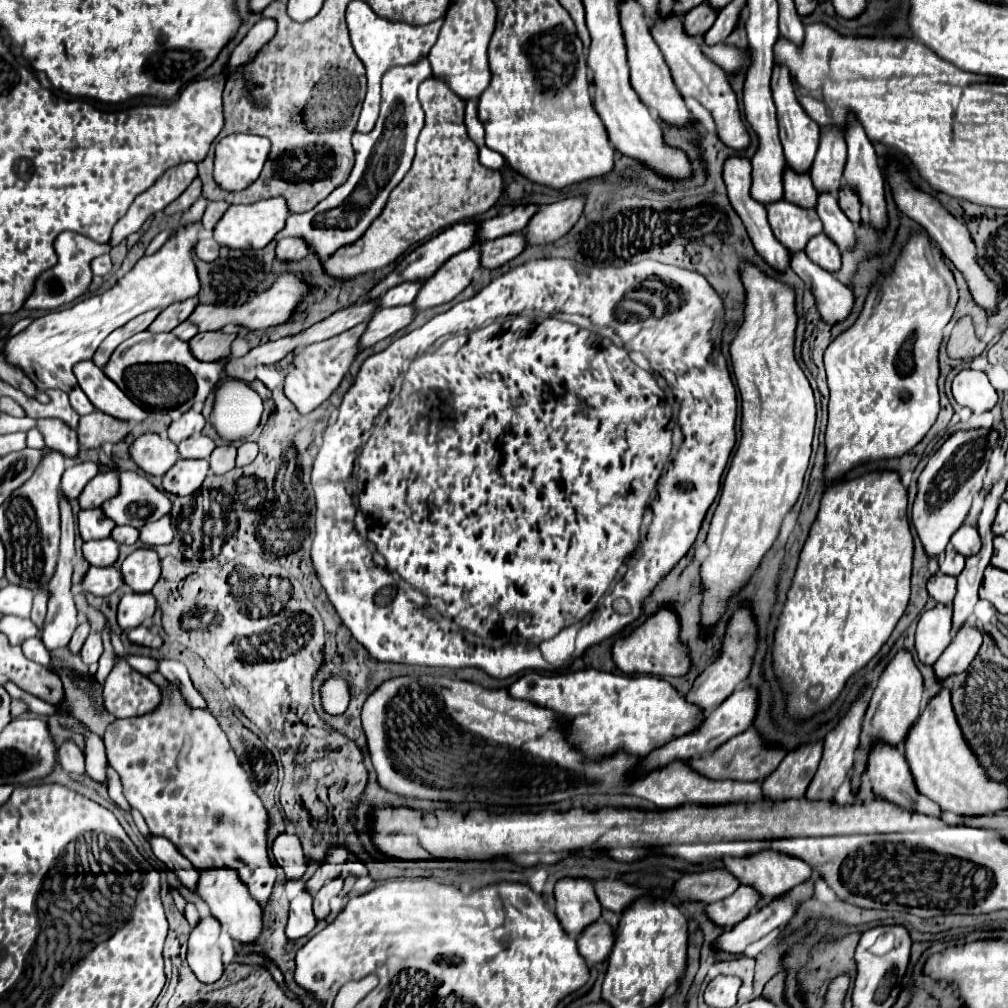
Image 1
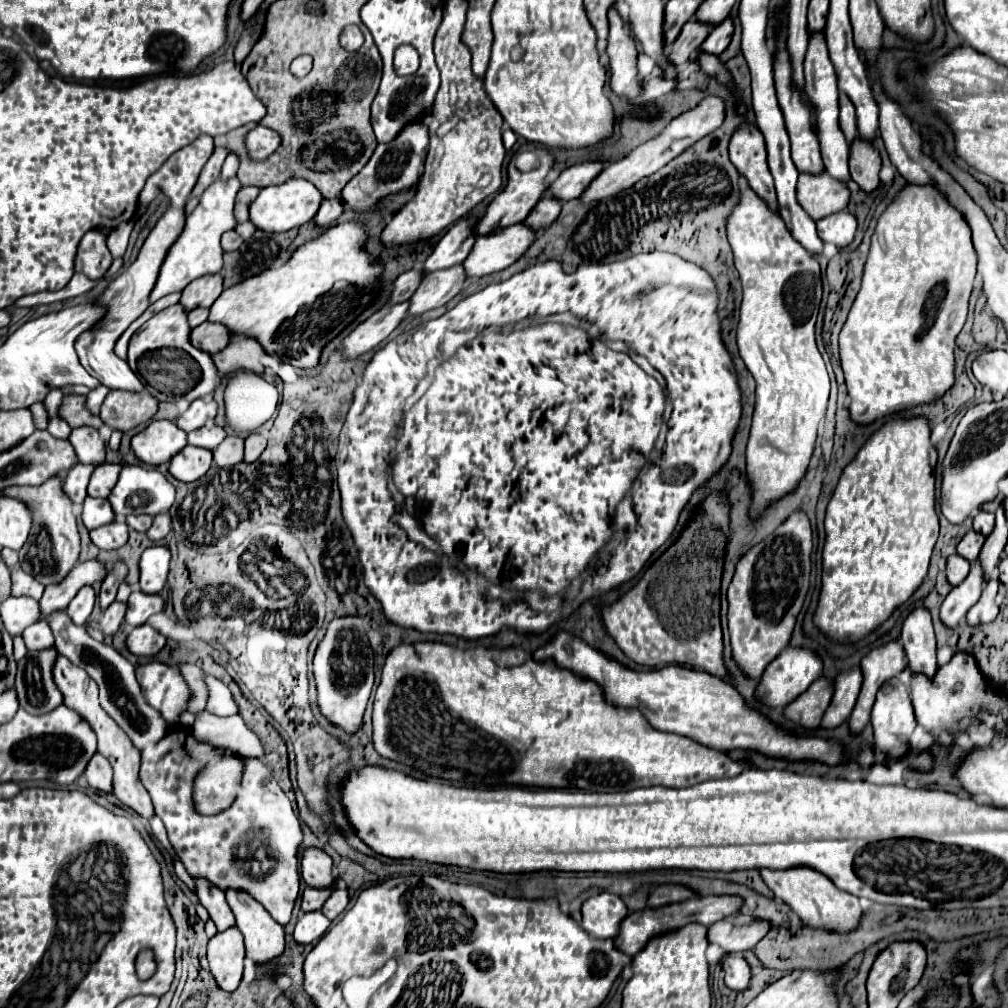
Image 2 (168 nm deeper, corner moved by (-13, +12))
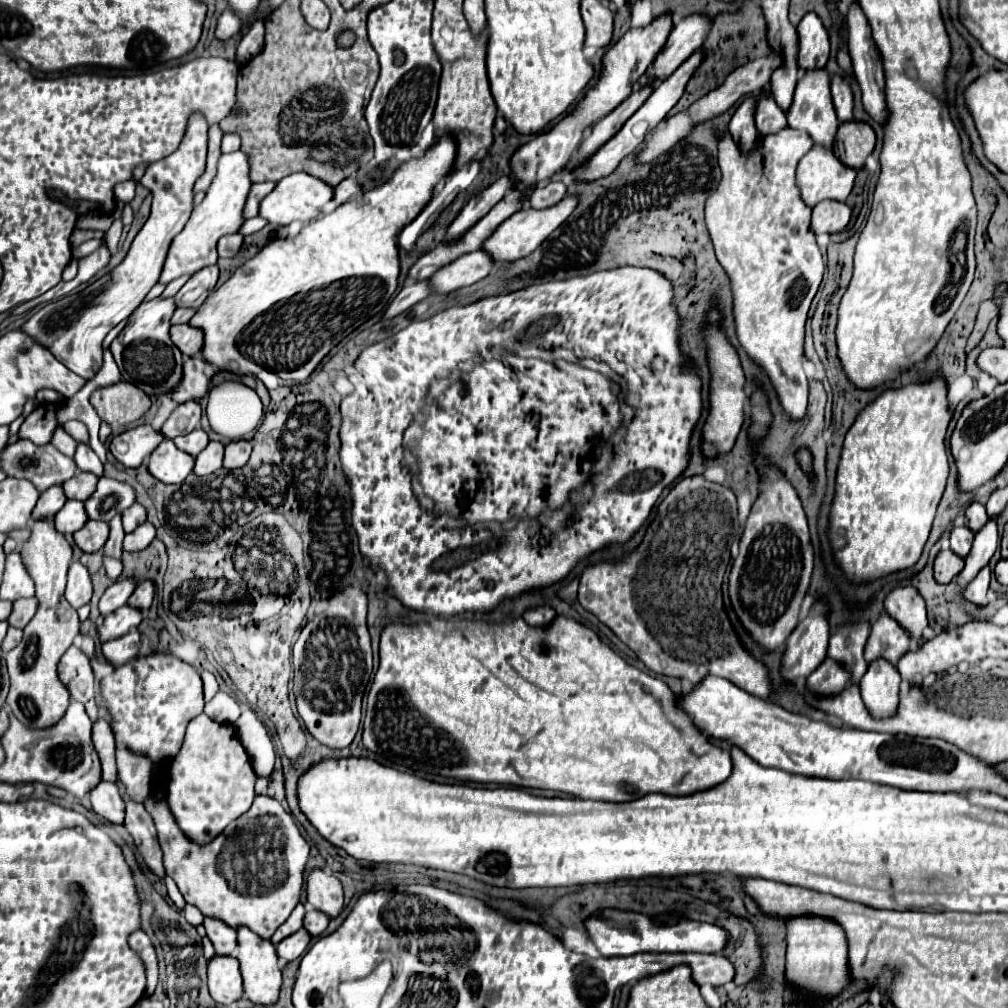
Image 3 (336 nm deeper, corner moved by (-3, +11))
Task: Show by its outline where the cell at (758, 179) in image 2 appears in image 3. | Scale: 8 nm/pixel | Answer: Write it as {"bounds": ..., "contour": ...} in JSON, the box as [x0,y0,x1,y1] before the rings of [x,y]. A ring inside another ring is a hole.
{"bounds":[729,95,759,151],"contour":[[[751,95],[747,97],[739,109],[735,111],[731,123],[729,123],[729,133],[735,137],[735,141],[739,141],[739,145],[743,145],[743,151],[751,149],[751,145],[755,145],[759,133],[755,127],[755,111],[757,111],[757,103],[759,97]]]}

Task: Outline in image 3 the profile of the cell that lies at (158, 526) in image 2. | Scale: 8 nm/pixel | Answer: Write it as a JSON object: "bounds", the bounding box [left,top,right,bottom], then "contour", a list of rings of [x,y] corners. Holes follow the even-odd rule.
{"bounds":[123,521,155,551],"contour":[[[145,521],[135,531],[125,535],[123,551],[143,551],[153,539],[155,539],[155,527],[149,521]]]}

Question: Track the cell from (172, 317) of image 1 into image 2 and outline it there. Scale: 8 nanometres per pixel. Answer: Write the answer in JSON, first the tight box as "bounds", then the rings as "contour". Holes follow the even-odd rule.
{"bounds":[179,274,223,312],"contour":[[[219,274],[203,276],[185,286],[179,304],[185,308],[185,312],[191,312],[195,308],[211,308],[211,304],[219,298],[221,292],[223,280]]]}

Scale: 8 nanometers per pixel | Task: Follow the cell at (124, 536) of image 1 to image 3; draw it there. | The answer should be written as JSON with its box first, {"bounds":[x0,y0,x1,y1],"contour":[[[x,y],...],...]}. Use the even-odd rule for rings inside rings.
{"bounds":[123,503,147,533],"contour":[[[135,503],[135,505],[131,505],[129,509],[125,509],[125,513],[123,513],[123,527],[125,527],[125,531],[129,533],[129,531],[133,531],[135,527],[139,527],[141,523],[145,523],[145,519],[147,519],[145,507],[139,505],[139,503]]]}

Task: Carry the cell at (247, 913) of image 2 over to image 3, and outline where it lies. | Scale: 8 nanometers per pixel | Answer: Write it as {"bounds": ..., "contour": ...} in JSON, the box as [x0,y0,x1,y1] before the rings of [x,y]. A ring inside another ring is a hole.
{"bounds":[235,929,283,1007],"contour":[[[237,929],[237,941],[235,957],[241,965],[245,997],[259,1007],[275,1005],[279,1001],[283,977],[273,943],[255,937],[249,929]]]}

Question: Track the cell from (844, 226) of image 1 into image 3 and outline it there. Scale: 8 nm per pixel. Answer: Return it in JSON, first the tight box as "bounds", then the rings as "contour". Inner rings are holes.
{"bounds":[787,69,839,147],"contour":[[[815,69],[815,73],[801,73],[801,79],[795,89],[795,97],[791,107],[787,109],[787,123],[793,129],[805,129],[811,133],[815,143],[825,143],[831,147],[831,141],[835,139],[835,129],[839,127],[833,101],[831,101],[831,91],[829,91],[829,73],[825,69]]]}

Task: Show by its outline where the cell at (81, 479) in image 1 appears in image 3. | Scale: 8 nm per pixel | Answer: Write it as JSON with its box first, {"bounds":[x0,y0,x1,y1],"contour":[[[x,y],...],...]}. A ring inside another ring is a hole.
{"bounds":[31,485,67,521],"contour":[[[55,485],[55,487],[43,491],[41,497],[39,497],[39,501],[37,501],[37,505],[35,505],[35,509],[33,509],[33,513],[31,513],[31,519],[33,521],[53,519],[55,513],[65,505],[65,501],[67,501],[67,497],[63,497],[61,485],[59,487]]]}

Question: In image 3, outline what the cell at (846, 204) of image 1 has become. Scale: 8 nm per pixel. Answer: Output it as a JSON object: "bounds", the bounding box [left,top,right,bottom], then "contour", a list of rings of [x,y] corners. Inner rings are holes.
{"bounds":[835,121,875,169],"contour":[[[845,121],[839,125],[835,135],[835,155],[855,169],[861,169],[865,163],[865,157],[875,147],[875,131],[871,125],[863,121]]]}

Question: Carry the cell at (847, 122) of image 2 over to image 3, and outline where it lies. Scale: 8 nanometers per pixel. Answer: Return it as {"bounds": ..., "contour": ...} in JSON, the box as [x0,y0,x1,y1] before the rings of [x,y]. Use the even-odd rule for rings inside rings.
{"bounds":[831,75,853,121],"contour":[[[831,75],[831,95],[839,121],[853,119],[853,89],[843,75]]]}

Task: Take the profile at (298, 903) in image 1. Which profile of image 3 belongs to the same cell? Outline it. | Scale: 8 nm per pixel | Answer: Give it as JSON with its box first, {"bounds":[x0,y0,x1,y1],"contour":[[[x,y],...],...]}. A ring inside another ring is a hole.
{"bounds":[277,929,311,963],"contour":[[[299,929],[297,933],[289,935],[287,939],[283,939],[279,945],[277,945],[277,957],[283,961],[283,963],[291,963],[295,961],[297,957],[301,957],[309,945],[311,937],[307,935],[305,929]]]}

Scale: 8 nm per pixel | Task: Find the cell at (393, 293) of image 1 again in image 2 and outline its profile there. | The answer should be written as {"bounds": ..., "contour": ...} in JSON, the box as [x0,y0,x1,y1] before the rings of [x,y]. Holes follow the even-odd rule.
{"bounds":[421,220,475,274],"contour":[[[459,220],[455,226],[451,226],[447,234],[437,242],[433,254],[425,260],[421,270],[429,274],[461,264],[461,260],[465,260],[469,254],[469,248],[473,248],[473,224],[475,220]]]}

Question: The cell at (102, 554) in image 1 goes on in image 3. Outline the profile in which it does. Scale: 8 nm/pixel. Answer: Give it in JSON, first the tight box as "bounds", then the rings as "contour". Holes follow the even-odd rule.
{"bounds":[73,521,109,553],"contour":[[[87,521],[79,531],[73,533],[73,539],[83,553],[95,553],[105,545],[107,533],[109,525],[105,521]]]}

